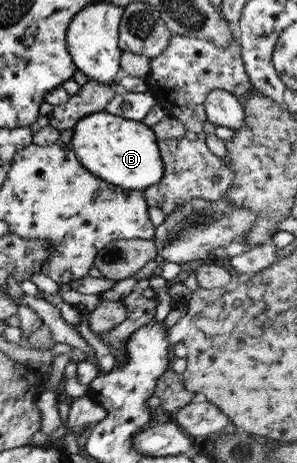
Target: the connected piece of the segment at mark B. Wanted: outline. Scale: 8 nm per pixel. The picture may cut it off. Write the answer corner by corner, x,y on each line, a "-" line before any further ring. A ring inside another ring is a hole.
101,112
89,113
80,118
72,128
70,149
75,153
77,160
94,177
108,182
110,185
122,186
125,190
143,190
154,185
163,174
163,163
159,152
159,142
154,137
153,131
141,121
121,118
115,114

